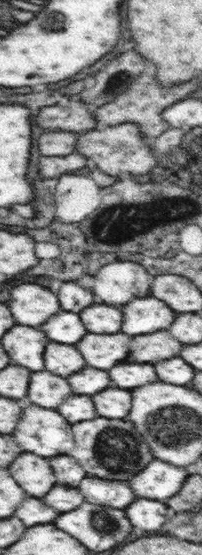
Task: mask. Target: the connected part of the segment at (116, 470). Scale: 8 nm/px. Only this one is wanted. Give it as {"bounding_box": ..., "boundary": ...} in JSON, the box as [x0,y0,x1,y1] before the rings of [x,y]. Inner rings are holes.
{"bounding_box":[73,416,154,481],"boundary":[[[98,416],[96,419],[75,423],[73,435],[75,435],[73,457],[89,475],[97,475],[109,481],[127,481],[154,460],[145,438],[137,432],[136,427],[133,427],[133,423],[129,420],[106,419]],[[87,453],[101,453],[101,465],[97,459],[89,457]]]}

